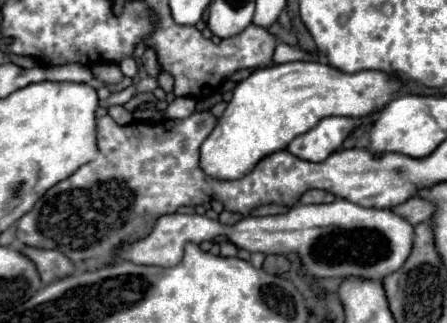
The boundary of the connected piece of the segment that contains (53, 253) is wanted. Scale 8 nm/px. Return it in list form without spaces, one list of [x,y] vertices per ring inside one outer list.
[[[25,246],[21,252],[35,262],[43,284],[51,284],[53,280],[71,276],[75,272],[75,266],[71,266],[71,260],[63,258],[59,250],[39,250],[39,248]]]

